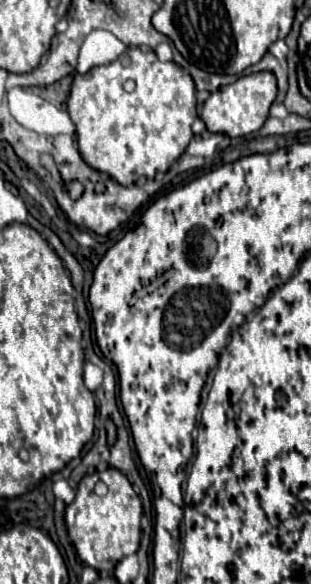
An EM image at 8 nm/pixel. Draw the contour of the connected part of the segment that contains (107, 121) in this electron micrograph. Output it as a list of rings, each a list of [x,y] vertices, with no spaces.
[[[129,47],[125,51],[125,55],[121,55],[117,61],[107,63],[107,65],[99,65],[95,69],[87,71],[85,75],[75,75],[73,87],[71,87],[71,95],[69,95],[69,101],[67,101],[67,111],[69,111],[69,115],[71,115],[71,119],[73,119],[75,127],[77,127],[77,133],[75,135],[77,135],[79,151],[81,151],[85,163],[91,165],[93,169],[103,171],[109,177],[117,179],[121,185],[127,185],[127,183],[135,183],[139,177],[153,179],[155,173],[165,173],[169,169],[169,165],[187,149],[187,145],[189,145],[189,141],[193,137],[191,125],[193,125],[193,121],[197,117],[197,113],[195,113],[195,83],[193,83],[191,75],[185,75],[177,63],[173,63],[173,61],[161,63],[153,51],[143,51],[139,47]]]

